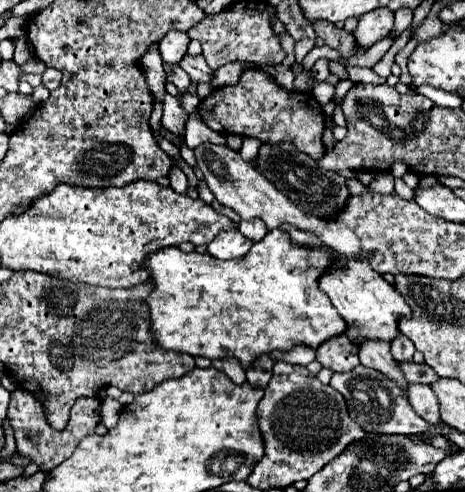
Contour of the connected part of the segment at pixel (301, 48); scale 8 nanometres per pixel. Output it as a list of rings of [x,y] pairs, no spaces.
[[[305,38],[300,41],[296,41],[294,46],[296,62],[302,64],[305,56],[315,47],[315,41],[313,39]]]

